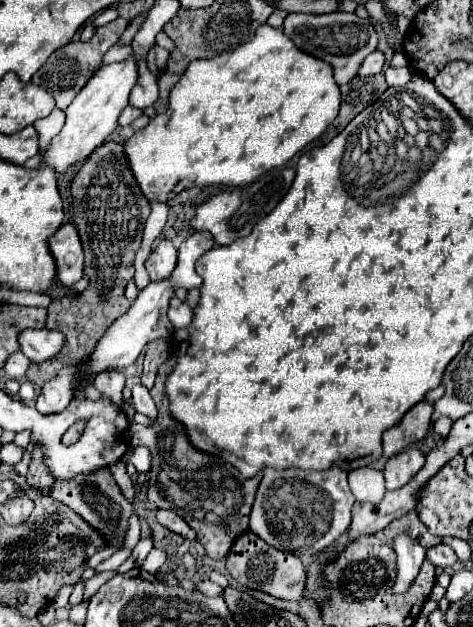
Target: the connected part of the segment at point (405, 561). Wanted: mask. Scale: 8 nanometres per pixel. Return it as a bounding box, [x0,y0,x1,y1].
[392,535,424,593]

